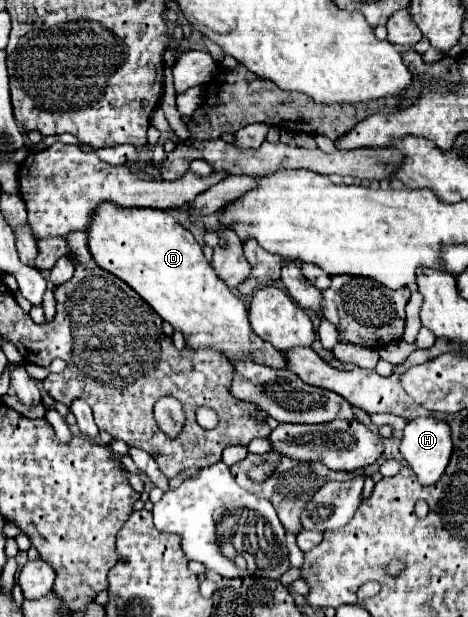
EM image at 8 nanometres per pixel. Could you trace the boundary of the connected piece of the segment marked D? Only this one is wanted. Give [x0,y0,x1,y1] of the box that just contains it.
[87,202,353,424]

